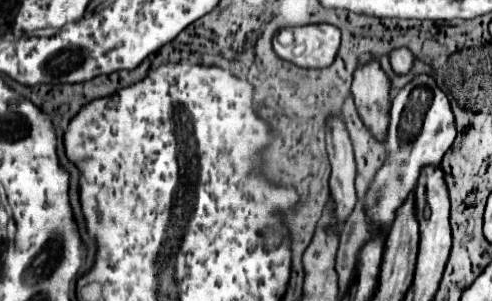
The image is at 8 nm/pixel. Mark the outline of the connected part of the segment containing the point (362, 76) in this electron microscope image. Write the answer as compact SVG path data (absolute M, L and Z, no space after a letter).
M371 61L355 71L351 93L363 123L381 139L389 125L389 79L377 61Z

